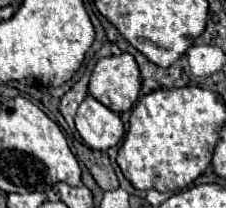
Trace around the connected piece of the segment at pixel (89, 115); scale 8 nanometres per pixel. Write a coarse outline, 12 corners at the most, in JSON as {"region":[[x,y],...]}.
{"region":[[93,96],[75,126],[89,148],[109,150],[125,132],[119,114]]}

